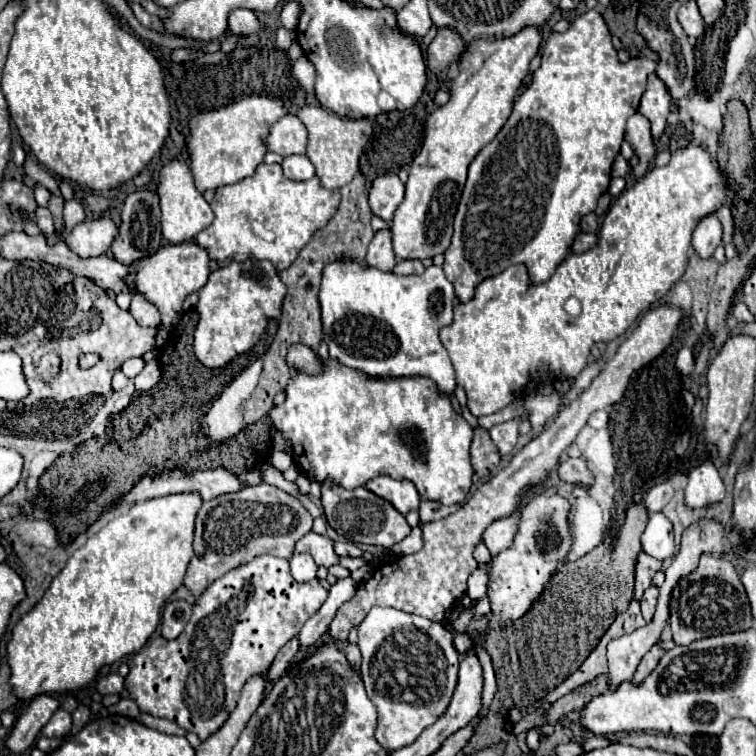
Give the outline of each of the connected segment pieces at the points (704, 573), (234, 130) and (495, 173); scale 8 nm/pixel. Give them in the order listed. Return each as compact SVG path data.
M704 553L698 561L698 567L682 577L678 587L680 599L678 603L670 603L670 629L676 645L690 645L692 641L704 637L736 633L752 627L752 613L744 585L734 565L724 557Z
M244 97L228 107L214 109L208 113L200 113L190 121L190 137L186 139L184 151L190 161L190 169L194 173L194 181L198 191L216 189L222 185L232 185L244 177L252 177L256 167L264 161L266 149L266 133L270 133L270 125L282 119L290 111L282 101L274 97Z
M588 9L586 13L582 13L580 17L574 19L572 27L566 33L552 33L542 47L542 65L538 71L534 71L532 75L532 83L528 85L528 89L518 97L518 101L514 103L512 115L510 119L504 123L504 127L498 131L498 135L474 157L474 161L468 167L468 181L462 193L462 199L458 203L458 211L454 217L454 235L452 235L452 243L448 247L448 251L444 253L446 263L444 263L444 273L446 277L452 281L454 289L456 289L456 297L460 303L466 303L474 297L474 289L492 275L502 273L504 269L508 269L510 265L526 265L528 275L530 275L530 283L538 285L544 283L552 277L552 273L556 271L556 267L566 259L566 255L572 251L570 245L574 243L574 237L580 231L580 219L586 213L592 213L596 209L598 197L602 193L606 193L608 185L610 185L610 169L614 163L614 157L620 153L620 145L624 141L624 129L626 129L626 119L630 115L634 115L638 111L640 105L640 97L646 89L646 77L656 69L656 63L650 59L630 59L628 63L620 63L616 57L616 49L612 47L612 39L610 39L610 31L602 19L602 15L596 9Z

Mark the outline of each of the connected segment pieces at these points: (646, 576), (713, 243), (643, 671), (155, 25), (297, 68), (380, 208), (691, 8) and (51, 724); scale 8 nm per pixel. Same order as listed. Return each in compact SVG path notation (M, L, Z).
M640 553L638 563L636 563L636 585L634 585L634 599L640 601L644 589L650 587L654 573L662 569L662 563L654 557L650 557L648 553Z
M716 215L704 217L692 235L692 247L702 257L708 259L714 255L714 249L722 243L722 225Z
M656 643L656 645L642 657L642 661L640 661L638 669L636 669L636 675L634 675L634 683L636 683L636 685L642 683L642 681L656 669L656 665L658 665L658 661L660 661L662 655L664 655L664 651L662 651L660 645Z
M130 3L130 7L132 7L136 19L138 19L144 27L148 27L148 29L156 29L156 31L162 31L162 25L160 25L158 17L150 15L150 13L140 5L140 3Z
M306 55L298 57L294 63L292 63L292 69L294 69L294 79L300 83L300 87L314 95L314 75L316 75L316 69L314 65L306 59Z
M388 173L378 177L372 183L370 189L370 209L374 215L382 217L384 221L392 221L396 207L404 199L404 183L398 179L398 175Z
M688 1L678 9L678 19L688 37L700 37L704 33L704 21L700 17L696 1Z
M58 709L40 733L42 733L44 737L64 737L64 735L70 731L70 725L72 725L70 713Z

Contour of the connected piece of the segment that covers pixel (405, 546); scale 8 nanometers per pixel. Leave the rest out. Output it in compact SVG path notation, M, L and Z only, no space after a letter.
M414 527L408 537L404 537L400 543L396 543L392 547L392 551L396 555L410 555L410 553L416 553L418 549L422 549L422 531L420 531L420 527Z

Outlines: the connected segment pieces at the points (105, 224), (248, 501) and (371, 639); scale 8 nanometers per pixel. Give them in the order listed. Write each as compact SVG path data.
M98 217L76 225L66 237L66 245L80 257L96 257L106 253L116 237L118 225L110 217Z
M268 483L214 497L206 501L198 511L194 557L190 561L184 585L194 597L198 597L226 571L240 567L258 555L268 553L290 559L294 553L294 545L312 529L312 521L312 515L296 497Z
M372 607L366 619L358 625L358 647L362 651L360 675L366 685L368 697L378 709L376 741L386 751L396 751L406 745L412 745L426 727L434 725L434 721L442 717L442 713L446 713L458 683L458 663L460 663L460 653L456 651L452 639L454 635L444 625L398 609Z

